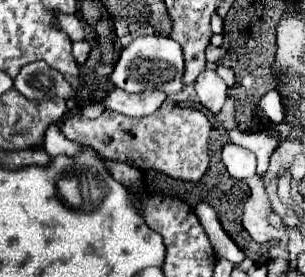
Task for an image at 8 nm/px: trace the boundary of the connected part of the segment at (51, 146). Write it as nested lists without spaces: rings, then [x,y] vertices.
[[[53,126],[49,128],[47,136],[45,136],[45,142],[43,142],[43,150],[49,152],[51,156],[57,156],[57,154],[67,154],[67,156],[75,156],[79,152],[81,144],[77,142],[71,142],[67,140],[58,126]]]

